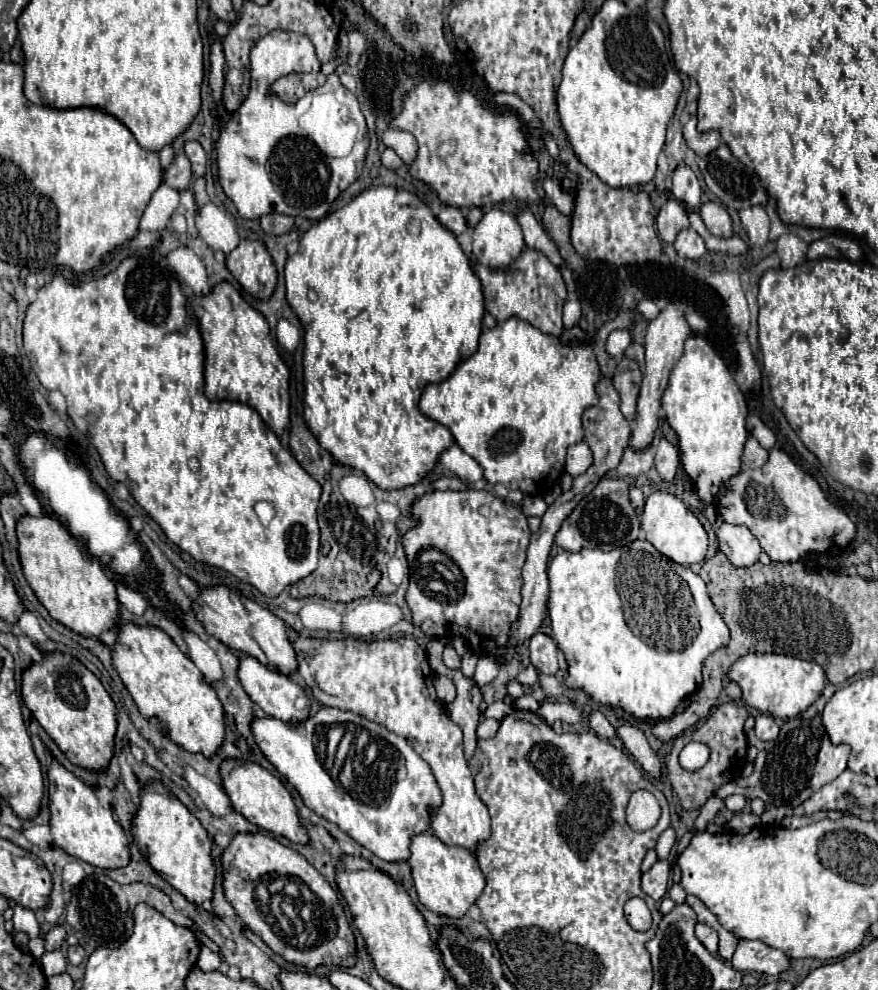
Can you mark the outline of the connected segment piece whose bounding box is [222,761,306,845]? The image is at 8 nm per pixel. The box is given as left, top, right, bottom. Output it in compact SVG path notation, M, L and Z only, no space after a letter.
M224 761L222 763L222 785L224 785L226 795L232 801L234 811L242 813L250 823L254 823L256 827L272 835L286 837L292 843L306 845L306 827L302 827L302 821L298 819L298 809L294 805L294 799L290 791L284 787L284 783L278 777L274 777L270 771L266 771L264 767L252 761L242 761L242 763Z

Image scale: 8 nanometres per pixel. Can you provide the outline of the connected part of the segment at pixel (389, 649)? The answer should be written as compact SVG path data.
M298 637L294 649L298 655L298 673L322 705L352 711L382 723L414 747L430 765L444 795L438 815L432 815L434 835L442 843L450 843L450 847L466 847L470 853L476 853L480 843L490 837L490 815L486 805L476 797L472 771L464 759L462 731L452 723L446 707L434 693L434 673L424 649L408 637L368 643L360 639Z

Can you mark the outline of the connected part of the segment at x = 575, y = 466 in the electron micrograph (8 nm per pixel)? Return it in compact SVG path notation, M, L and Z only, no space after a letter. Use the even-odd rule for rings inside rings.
M584 441L576 443L574 447L568 449L568 453L566 453L566 471L572 477L582 475L590 465L592 465L592 451Z

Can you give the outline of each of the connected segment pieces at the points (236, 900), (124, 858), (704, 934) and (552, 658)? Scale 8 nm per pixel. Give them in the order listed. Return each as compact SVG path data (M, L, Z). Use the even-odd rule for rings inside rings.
M262 833L236 835L222 855L222 867L226 899L232 903L244 925L282 959L304 969L316 969L332 963L340 969L348 969L356 963L354 933L336 891L298 851L284 847L276 839L264 837ZM272 875L282 879L298 879L302 883L300 893L290 899L284 895L284 887L282 893L270 893L264 879ZM284 901L290 903L294 911L288 913L296 915L296 919L282 911ZM272 903L278 903L278 909L274 909Z
M58 761L52 763L50 771L50 785L48 785L48 799L50 799L50 831L54 837L54 845L66 851L68 855L82 859L100 869L120 869L130 863L130 849L124 829L118 821L114 821L112 811L104 809L98 803L96 793L92 787L84 785L78 777L66 771Z
M698 922L695 927L695 935L712 955L718 953L718 935L712 927Z
M536 633L530 639L530 661L540 673L556 675L558 673L558 661L556 661L556 643L554 643L554 639L546 637L542 633Z

